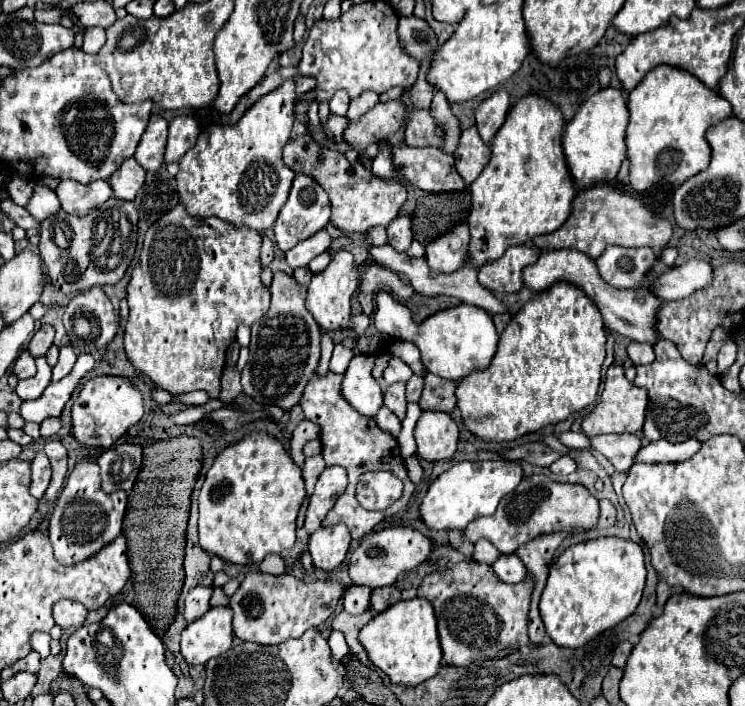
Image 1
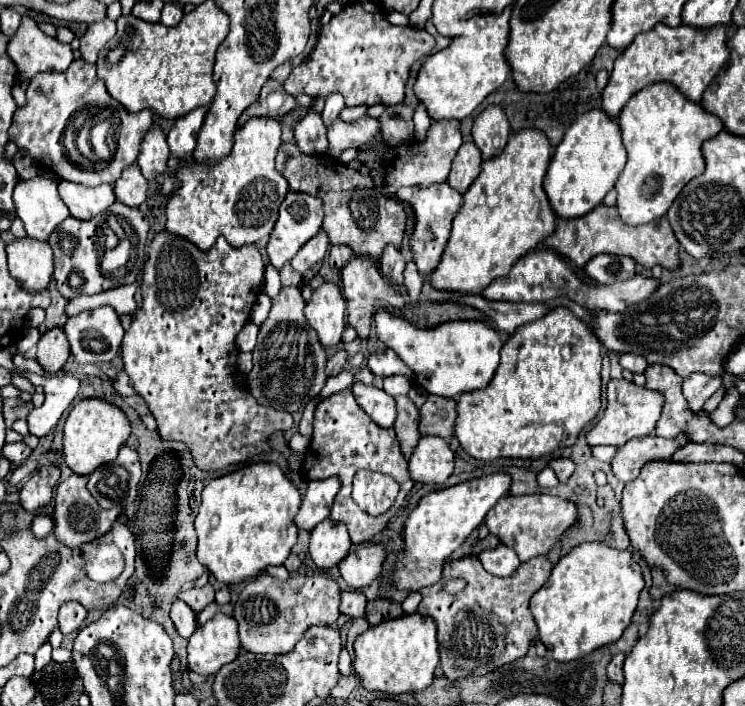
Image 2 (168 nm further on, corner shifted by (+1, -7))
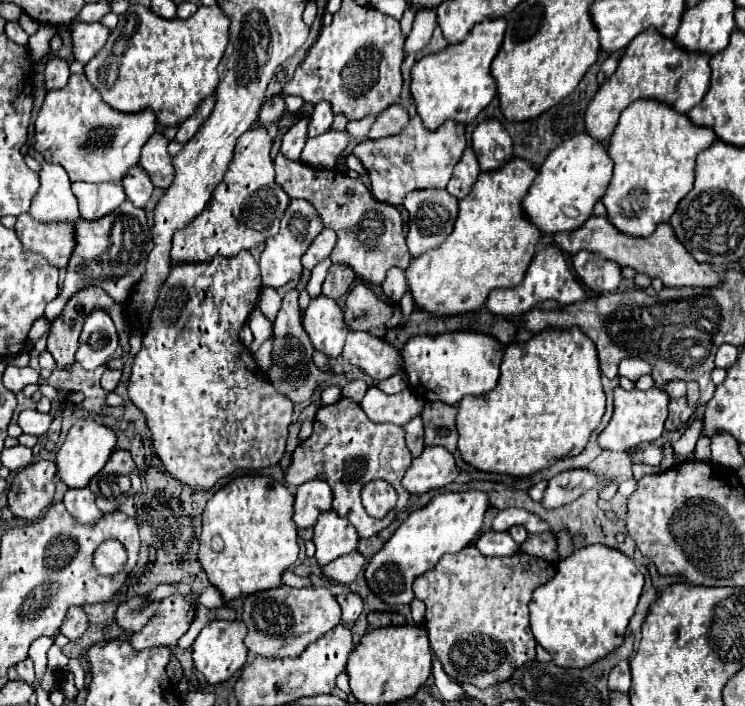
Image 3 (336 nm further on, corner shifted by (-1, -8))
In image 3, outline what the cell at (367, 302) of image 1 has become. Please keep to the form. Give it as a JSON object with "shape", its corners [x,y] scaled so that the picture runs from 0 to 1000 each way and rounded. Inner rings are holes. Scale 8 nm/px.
{"shape":[[[481,397],[464,422],[462,453],[470,467],[489,467],[515,462],[526,450],[529,439],[523,431],[510,425],[491,399]]]}

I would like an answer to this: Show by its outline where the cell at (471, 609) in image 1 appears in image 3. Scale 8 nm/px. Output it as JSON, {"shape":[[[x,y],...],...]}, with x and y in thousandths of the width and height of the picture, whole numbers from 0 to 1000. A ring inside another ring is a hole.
{"shape":[[[628,773],[615,785],[599,785],[585,805],[574,807],[556,824],[556,841],[572,856],[572,892],[577,898],[577,915],[583,929],[593,938],[599,955],[615,969],[636,969],[642,975],[655,975],[660,969],[677,966],[685,955],[703,938],[719,929],[719,907],[711,892],[709,853],[714,839],[736,824],[746,813],[744,799],[717,790],[709,785],[690,785],[685,790],[655,790],[642,782],[639,773]]]}

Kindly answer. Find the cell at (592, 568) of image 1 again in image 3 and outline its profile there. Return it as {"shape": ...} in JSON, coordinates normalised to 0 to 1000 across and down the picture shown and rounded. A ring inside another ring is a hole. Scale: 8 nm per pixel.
{"shape":[[[811,771],[781,773],[746,799],[746,816],[738,824],[717,836],[711,853],[714,898],[749,943],[787,946],[838,909],[862,830],[862,810],[832,779]]]}

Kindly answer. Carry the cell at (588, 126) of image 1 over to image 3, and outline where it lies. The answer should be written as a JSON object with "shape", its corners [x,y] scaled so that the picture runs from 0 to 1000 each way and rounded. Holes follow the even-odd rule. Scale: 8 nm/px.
{"shape":[[[789,187],[773,190],[736,218],[733,229],[725,235],[725,244],[711,272],[701,283],[701,295],[706,306],[719,320],[725,320],[728,329],[741,331],[754,326],[773,326],[795,306],[797,289],[811,278],[821,255],[821,238],[824,229],[805,198],[795,195]],[[754,292],[770,292],[776,297],[776,309],[762,309],[754,300]]]}

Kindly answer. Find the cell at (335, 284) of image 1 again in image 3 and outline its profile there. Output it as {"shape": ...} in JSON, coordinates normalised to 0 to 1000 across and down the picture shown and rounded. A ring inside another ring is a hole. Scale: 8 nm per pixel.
{"shape":[[[435,416],[419,422],[413,436],[408,439],[405,462],[413,470],[424,496],[435,499],[440,507],[456,504],[467,473],[467,462],[451,425]]]}

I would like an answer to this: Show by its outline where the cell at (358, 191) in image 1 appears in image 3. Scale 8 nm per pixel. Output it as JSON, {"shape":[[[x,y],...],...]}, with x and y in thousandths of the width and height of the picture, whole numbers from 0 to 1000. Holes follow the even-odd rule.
{"shape":[[[379,215],[368,227],[370,232],[370,258],[381,266],[389,280],[405,280],[421,289],[435,320],[446,323],[454,334],[451,348],[443,360],[446,371],[467,374],[481,394],[489,394],[499,402],[513,402],[518,385],[526,377],[540,382],[550,374],[550,357],[540,331],[540,306],[532,292],[507,286],[486,255],[472,255],[470,249],[451,241],[432,241],[411,235],[384,224]]]}

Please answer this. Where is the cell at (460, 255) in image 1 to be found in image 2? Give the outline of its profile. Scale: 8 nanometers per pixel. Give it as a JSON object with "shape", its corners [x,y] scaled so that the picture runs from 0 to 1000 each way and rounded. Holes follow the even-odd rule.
{"shape":[[[596,259],[596,262],[583,262],[574,268],[542,265],[532,273],[532,279],[537,285],[548,285],[558,302],[558,319],[556,319],[556,330],[550,336],[550,353],[556,358],[556,373],[561,375],[564,390],[577,390],[580,381],[585,381],[585,375],[591,370],[591,358],[596,356],[596,347],[604,336],[607,310],[609,310],[609,302],[615,302],[615,296],[620,290],[620,276],[612,273],[601,259]]]}

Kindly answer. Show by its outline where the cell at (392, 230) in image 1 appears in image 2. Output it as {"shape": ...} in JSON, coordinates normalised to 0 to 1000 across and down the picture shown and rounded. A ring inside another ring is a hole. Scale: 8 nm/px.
{"shape":[[[521,350],[515,353],[515,361],[510,364],[510,387],[526,401],[526,404],[540,404],[542,392],[540,392],[540,384],[542,384],[542,364],[540,358],[532,353],[532,350]]]}

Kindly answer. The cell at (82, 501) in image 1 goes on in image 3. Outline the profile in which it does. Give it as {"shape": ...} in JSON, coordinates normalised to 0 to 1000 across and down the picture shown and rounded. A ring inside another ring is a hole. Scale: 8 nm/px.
{"shape":[[[91,691],[83,714],[89,717],[89,722],[97,728],[102,739],[126,742],[137,734],[137,725],[126,711],[126,700],[118,691]]]}

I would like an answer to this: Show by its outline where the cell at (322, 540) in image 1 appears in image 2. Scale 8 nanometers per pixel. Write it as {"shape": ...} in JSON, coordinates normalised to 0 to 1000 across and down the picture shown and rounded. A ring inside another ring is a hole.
{"shape":[[[435,735],[427,741],[416,761],[416,789],[427,806],[451,803],[470,780],[470,758],[464,744]]]}

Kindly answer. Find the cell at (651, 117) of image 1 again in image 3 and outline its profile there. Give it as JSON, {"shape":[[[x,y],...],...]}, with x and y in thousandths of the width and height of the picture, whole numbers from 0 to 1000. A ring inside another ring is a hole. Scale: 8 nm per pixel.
{"shape":[[[854,142],[848,144],[835,161],[832,173],[819,193],[816,218],[824,227],[824,252],[808,280],[816,312],[838,331],[848,334],[872,334],[886,314],[897,314],[905,303],[910,286],[926,272],[932,261],[932,235],[934,235],[934,218],[948,212],[961,198],[958,187],[948,178],[932,178],[921,161],[913,161],[902,156],[897,147],[886,142]]]}

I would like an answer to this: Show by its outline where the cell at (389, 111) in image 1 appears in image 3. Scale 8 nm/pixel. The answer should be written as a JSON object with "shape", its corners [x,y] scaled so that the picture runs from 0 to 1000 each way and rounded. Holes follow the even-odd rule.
{"shape":[[[440,184],[438,190],[430,190],[424,195],[413,195],[408,215],[405,215],[405,229],[413,235],[427,235],[427,238],[448,238],[454,232],[454,224],[464,212],[470,201],[470,190],[462,184]]]}

